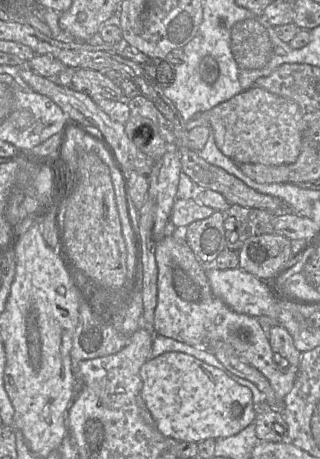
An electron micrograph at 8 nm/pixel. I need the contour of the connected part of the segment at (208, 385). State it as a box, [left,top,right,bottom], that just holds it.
[140,352,254,443]

